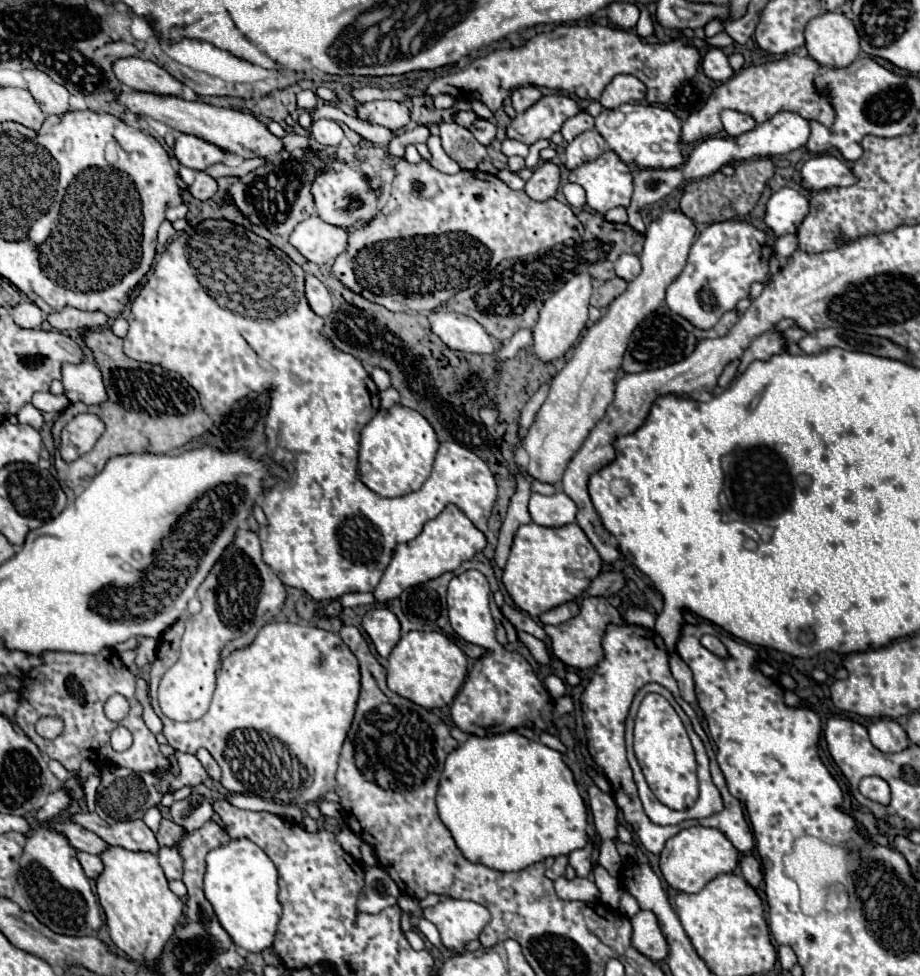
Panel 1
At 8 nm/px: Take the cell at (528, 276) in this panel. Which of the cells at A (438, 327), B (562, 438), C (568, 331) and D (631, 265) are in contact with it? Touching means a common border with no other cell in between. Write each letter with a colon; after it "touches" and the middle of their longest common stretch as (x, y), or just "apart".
A: touches (476, 321)
B: touches (642, 244)
C: touches (557, 290)
D: touches (619, 256)

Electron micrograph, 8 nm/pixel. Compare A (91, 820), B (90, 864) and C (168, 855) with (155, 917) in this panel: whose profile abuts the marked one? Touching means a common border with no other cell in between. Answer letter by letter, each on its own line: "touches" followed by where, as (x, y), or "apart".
A: touches (133, 850)
B: touches (102, 868)
C: touches (161, 868)

